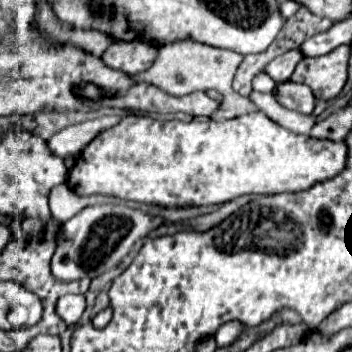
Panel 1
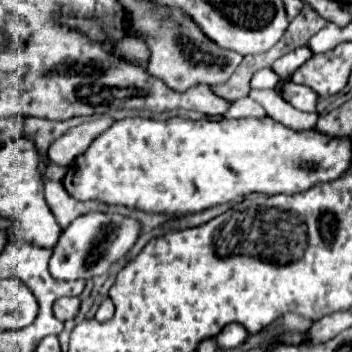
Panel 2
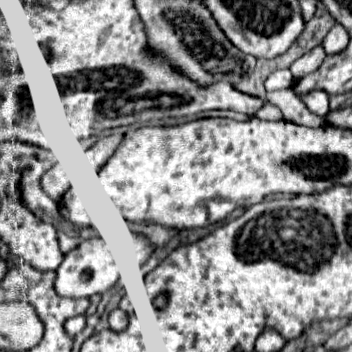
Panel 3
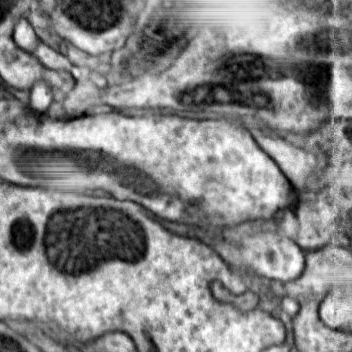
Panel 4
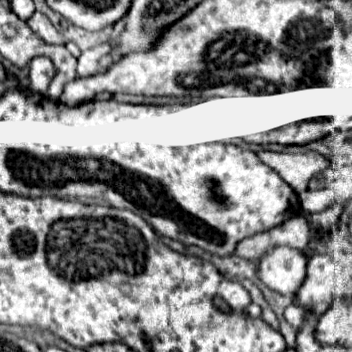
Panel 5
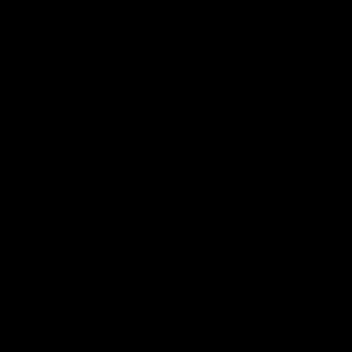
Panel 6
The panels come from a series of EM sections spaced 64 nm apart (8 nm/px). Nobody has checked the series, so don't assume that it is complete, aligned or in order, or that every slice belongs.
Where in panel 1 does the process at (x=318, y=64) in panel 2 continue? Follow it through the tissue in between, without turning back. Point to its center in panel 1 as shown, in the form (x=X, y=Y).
(x=327, y=75)

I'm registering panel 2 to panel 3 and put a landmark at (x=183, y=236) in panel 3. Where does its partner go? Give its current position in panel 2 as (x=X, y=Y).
(x=159, y=229)

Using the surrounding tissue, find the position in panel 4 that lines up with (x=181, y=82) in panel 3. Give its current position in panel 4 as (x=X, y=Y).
(x=190, y=76)

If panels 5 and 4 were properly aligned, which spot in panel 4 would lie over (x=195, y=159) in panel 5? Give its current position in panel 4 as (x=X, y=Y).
(x=195, y=140)

